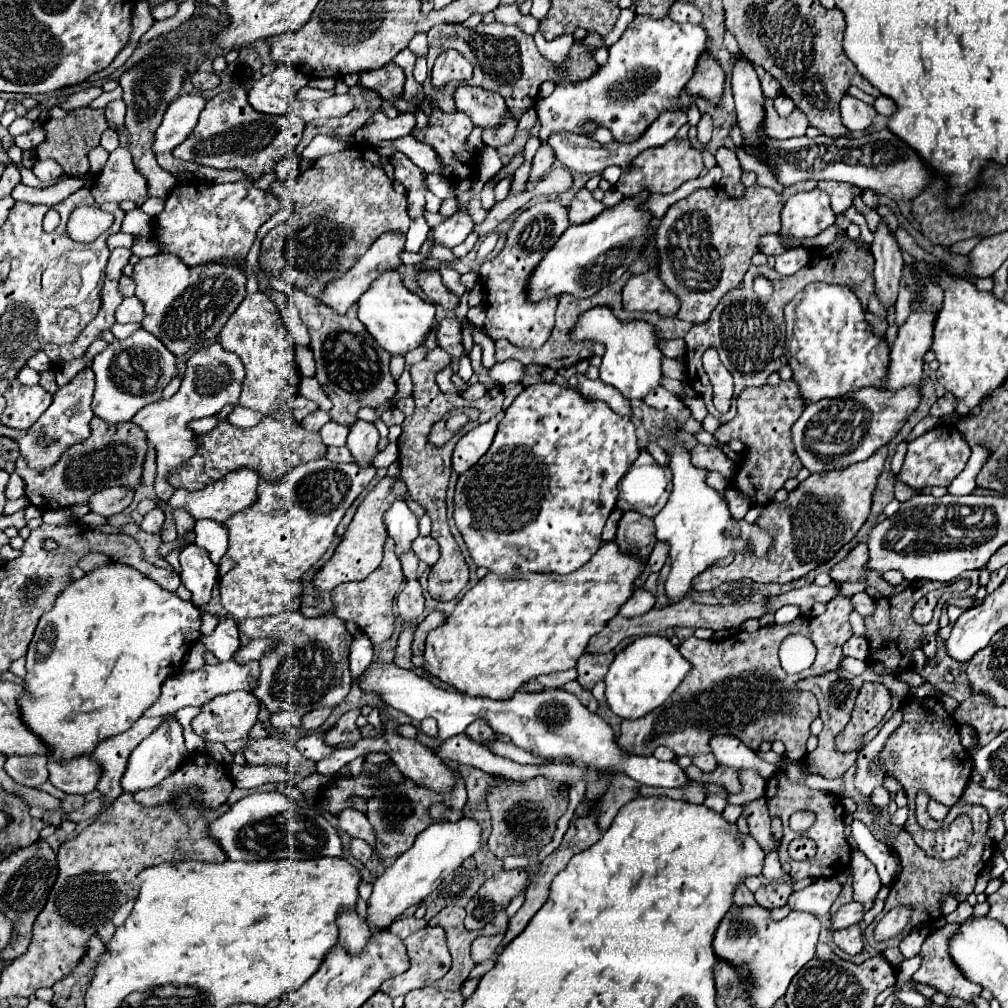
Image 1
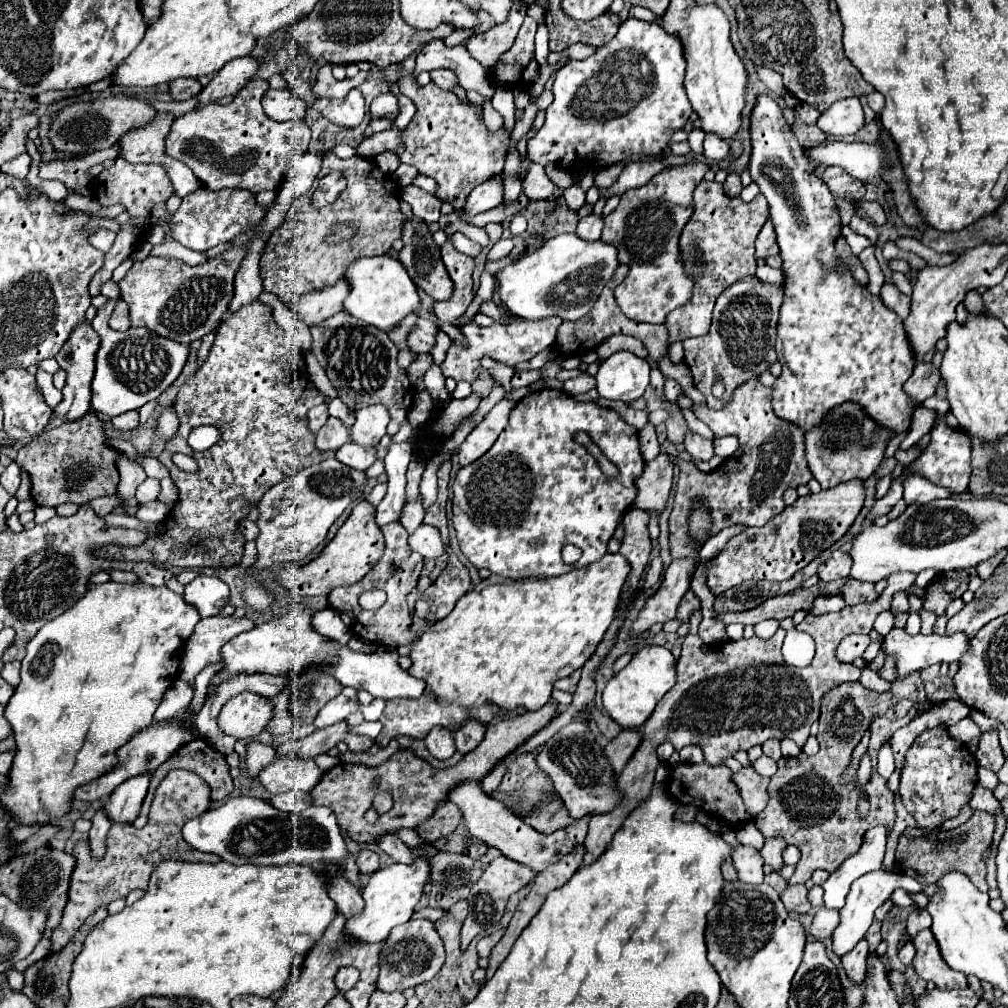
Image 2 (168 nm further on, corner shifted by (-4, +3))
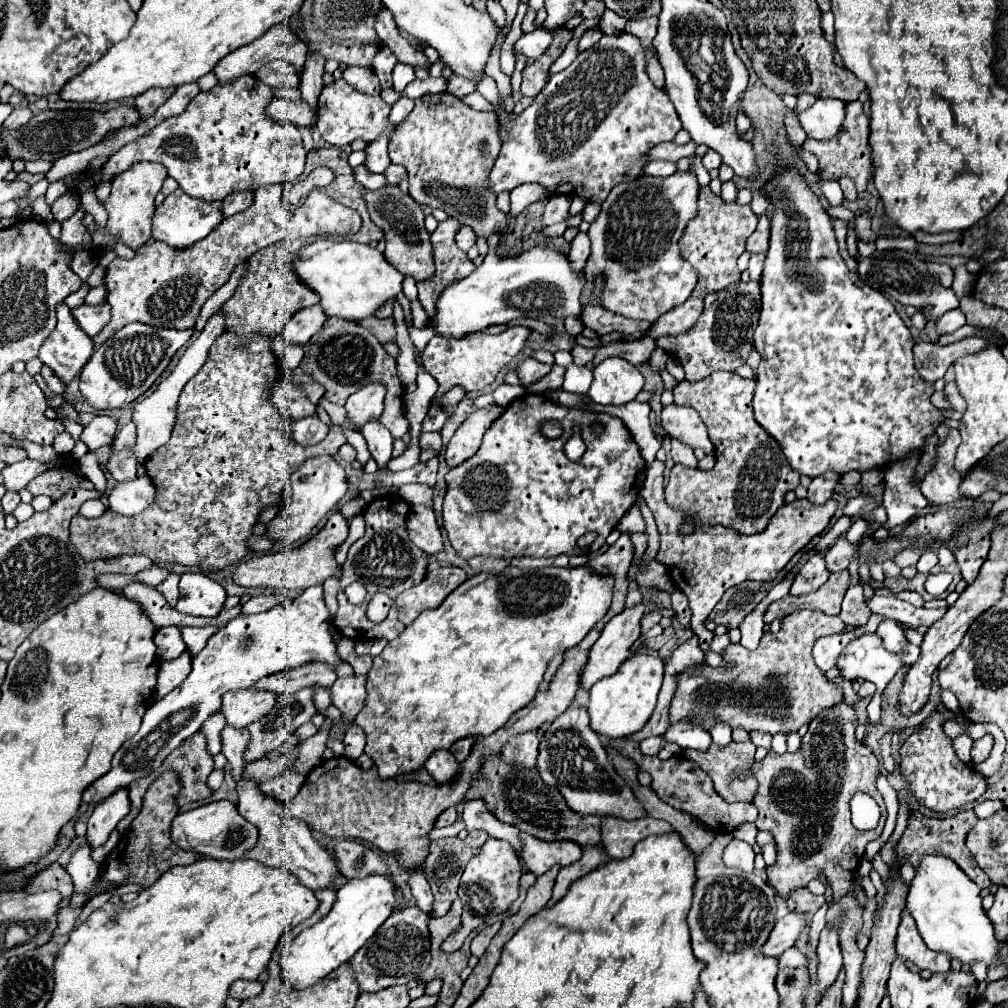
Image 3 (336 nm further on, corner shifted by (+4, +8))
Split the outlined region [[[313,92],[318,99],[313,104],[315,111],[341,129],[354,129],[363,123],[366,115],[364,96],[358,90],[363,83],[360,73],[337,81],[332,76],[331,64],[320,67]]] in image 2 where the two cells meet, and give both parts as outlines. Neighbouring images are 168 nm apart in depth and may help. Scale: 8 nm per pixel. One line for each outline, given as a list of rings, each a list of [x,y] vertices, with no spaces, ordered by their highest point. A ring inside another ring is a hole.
[[[331,64],[320,67],[317,73],[317,81],[313,85],[313,92],[318,98],[337,98],[343,99],[351,89],[358,88],[363,83],[360,73],[355,77],[346,77],[337,81],[332,76]]]
[[[355,88],[343,99],[318,98],[312,108],[341,129],[354,129],[363,123],[366,115],[364,99],[363,94]]]

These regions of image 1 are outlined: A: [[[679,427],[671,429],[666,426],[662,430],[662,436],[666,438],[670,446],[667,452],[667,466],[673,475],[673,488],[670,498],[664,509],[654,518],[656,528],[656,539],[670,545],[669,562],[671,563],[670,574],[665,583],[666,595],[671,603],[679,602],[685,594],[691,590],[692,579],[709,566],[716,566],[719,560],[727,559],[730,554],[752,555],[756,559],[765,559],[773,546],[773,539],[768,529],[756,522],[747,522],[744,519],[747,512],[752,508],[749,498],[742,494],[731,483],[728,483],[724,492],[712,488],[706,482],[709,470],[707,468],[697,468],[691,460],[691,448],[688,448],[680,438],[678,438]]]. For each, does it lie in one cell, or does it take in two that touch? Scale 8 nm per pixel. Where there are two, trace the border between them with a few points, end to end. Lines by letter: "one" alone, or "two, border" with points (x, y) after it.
A: two, border (723, 493), (727, 501), (729, 513), (737, 519), (743, 518)

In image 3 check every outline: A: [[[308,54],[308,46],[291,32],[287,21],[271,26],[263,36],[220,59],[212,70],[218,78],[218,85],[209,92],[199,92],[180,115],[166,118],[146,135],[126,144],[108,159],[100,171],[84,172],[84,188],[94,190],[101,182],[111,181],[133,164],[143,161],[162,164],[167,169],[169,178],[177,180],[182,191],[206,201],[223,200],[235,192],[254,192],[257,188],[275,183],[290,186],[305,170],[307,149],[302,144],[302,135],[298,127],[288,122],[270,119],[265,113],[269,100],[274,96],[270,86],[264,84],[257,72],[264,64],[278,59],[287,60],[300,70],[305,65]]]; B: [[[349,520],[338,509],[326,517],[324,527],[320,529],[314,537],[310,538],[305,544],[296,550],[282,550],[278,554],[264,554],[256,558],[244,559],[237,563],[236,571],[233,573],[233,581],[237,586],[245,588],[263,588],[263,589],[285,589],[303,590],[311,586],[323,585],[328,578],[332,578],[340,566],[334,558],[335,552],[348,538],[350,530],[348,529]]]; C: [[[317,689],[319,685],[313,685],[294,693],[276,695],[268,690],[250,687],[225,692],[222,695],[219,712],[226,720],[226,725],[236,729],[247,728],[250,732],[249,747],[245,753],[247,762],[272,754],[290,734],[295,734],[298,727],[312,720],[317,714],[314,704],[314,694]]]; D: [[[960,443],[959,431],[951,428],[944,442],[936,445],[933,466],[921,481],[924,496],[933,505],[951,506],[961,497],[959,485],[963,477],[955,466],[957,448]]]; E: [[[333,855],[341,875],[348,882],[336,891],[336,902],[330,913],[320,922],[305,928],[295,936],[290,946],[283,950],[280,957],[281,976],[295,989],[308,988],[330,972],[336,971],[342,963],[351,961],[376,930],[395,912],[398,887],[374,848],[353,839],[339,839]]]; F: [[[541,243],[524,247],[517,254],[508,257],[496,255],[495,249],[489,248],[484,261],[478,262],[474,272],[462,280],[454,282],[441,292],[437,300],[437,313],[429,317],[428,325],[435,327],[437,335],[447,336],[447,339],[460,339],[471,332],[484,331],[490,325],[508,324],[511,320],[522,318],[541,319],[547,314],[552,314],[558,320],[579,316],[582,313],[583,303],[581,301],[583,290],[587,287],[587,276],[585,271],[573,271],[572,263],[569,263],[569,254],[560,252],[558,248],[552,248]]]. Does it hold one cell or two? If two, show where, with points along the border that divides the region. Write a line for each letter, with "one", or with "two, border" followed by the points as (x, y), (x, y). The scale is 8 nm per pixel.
A: two, border (256, 75), (242, 75), (230, 83), (218, 85)
B: one
C: two, border (277, 695), (271, 710), (246, 727)
D: one
E: two, border (389, 874), (370, 874), (348, 879)
F: one

